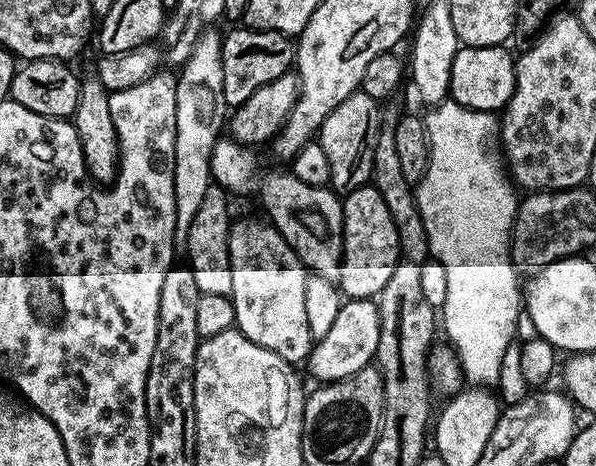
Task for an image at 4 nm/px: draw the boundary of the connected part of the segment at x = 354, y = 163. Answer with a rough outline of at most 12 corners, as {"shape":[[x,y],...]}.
{"shape":[[353,92],[318,129],[329,187],[371,179],[379,101]]}

